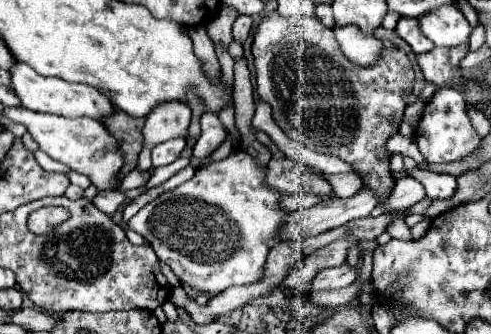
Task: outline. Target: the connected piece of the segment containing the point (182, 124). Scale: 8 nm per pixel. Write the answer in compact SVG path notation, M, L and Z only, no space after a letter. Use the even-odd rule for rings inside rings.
M160 102L156 106L156 110L152 110L148 114L146 126L142 130L144 134L144 150L138 156L138 170L150 170L152 162L150 162L150 148L178 138L178 136L186 136L188 126L190 126L190 118L192 118L192 110L188 104L184 102Z

